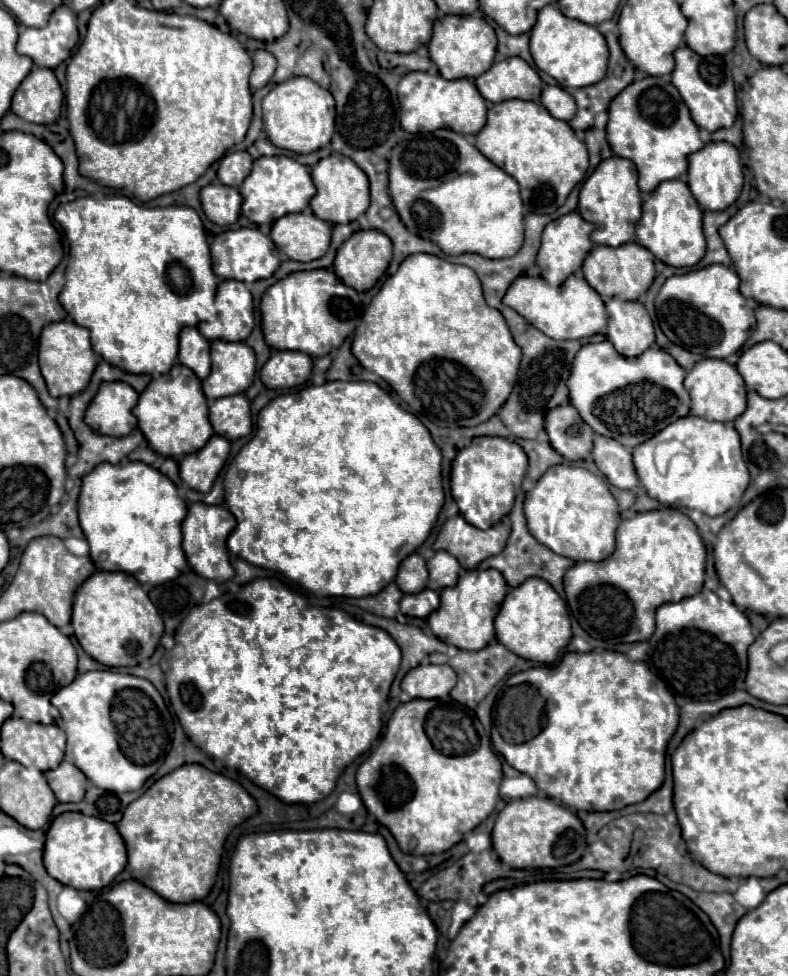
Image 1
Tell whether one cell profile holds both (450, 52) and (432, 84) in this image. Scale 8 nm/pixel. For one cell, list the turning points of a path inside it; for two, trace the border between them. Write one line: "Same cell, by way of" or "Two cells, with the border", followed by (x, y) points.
Two cells, with the border (437, 72), (442, 77), (444, 77), (444, 79), (454, 80), (461, 78), (473, 78), (473, 80), (475, 80)

